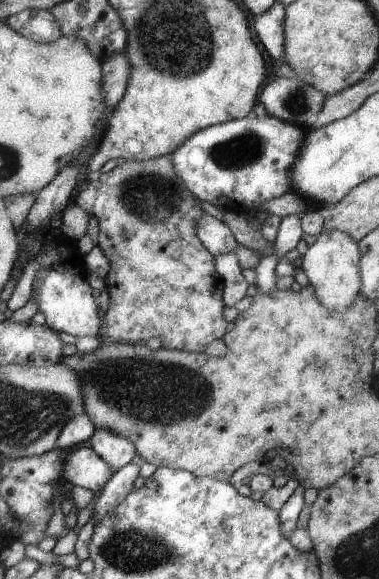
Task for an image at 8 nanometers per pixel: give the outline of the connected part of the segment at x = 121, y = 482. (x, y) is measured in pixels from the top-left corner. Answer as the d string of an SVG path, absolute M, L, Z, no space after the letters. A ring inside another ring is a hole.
M134 462L113 472L106 485L101 489L91 514L92 518L96 519L95 524L133 490L133 482L138 475L139 467Z

